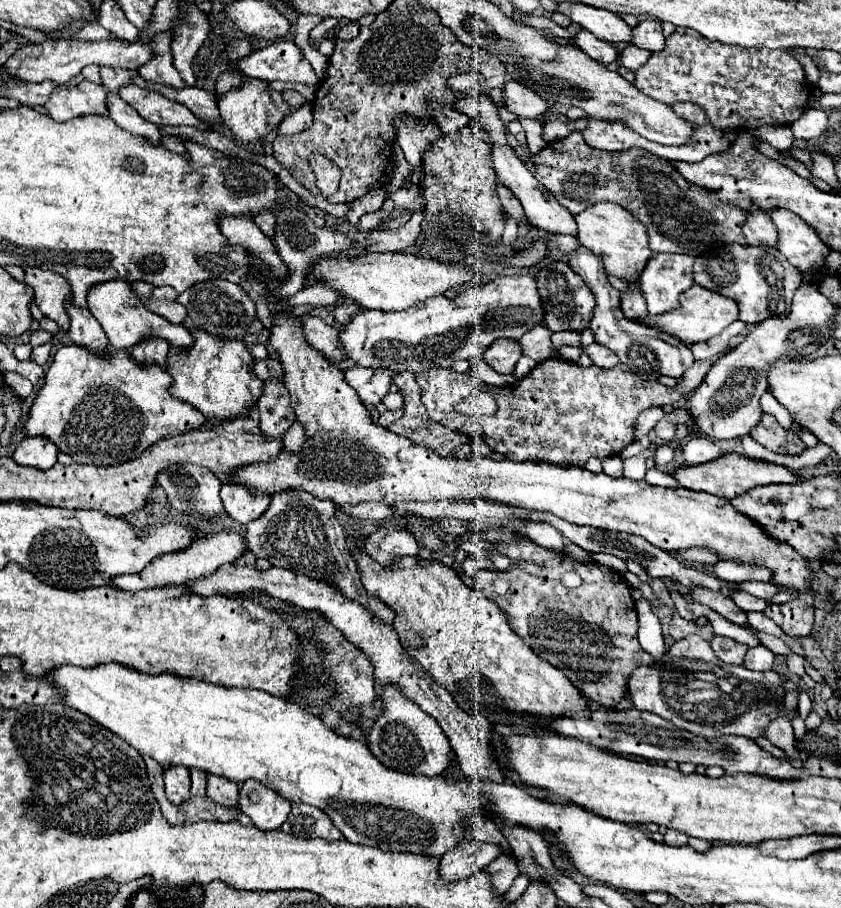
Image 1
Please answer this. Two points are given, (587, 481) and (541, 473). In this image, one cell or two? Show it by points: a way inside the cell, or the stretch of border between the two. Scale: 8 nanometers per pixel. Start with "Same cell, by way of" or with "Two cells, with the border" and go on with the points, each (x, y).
Same cell, by way of (564, 481)

